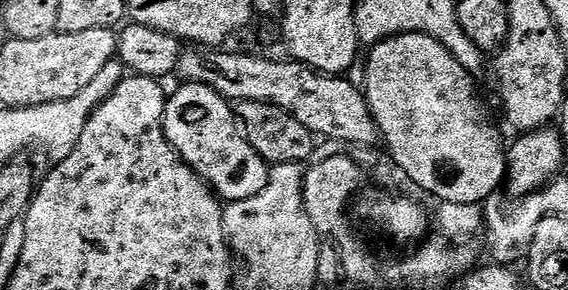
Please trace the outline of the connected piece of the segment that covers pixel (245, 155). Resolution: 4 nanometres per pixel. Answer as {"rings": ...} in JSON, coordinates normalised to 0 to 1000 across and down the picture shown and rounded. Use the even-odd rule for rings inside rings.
{"rings":[[[324,283],[296,324],[287,441],[301,510],[368,634],[394,703],[452,679],[474,624],[474,566],[438,500],[408,359],[352,286]]]}

